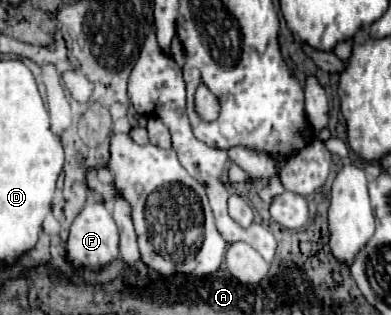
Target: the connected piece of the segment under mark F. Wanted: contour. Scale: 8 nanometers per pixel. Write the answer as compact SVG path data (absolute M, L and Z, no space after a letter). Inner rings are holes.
M87 201L87 205L83 207L83 211L75 217L71 231L69 231L69 239L65 243L65 253L67 253L67 261L75 267L75 269L91 269L91 271L101 271L105 265L109 265L111 261L117 259L119 255L119 231L117 225L111 217L111 213L107 211L107 207L99 201Z

